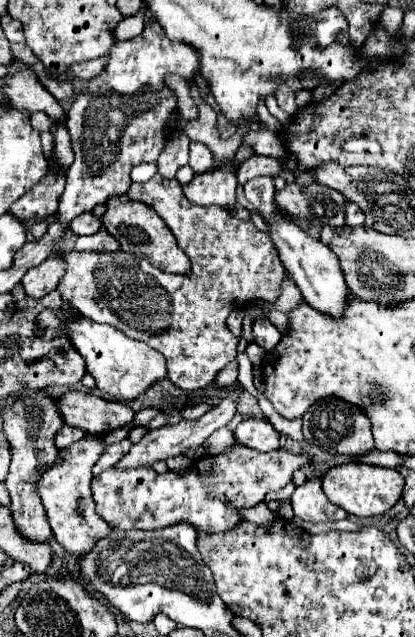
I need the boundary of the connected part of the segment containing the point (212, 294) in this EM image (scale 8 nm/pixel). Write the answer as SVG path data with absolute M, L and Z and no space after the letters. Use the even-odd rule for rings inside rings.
M156 174L148 182L132 182L126 196L150 204L162 216L162 220L168 224L176 240L180 240L180 248L184 248L184 252L192 260L190 276L162 274L158 272L158 268L144 268L144 262L136 262L136 256L126 252L72 250L66 252L66 274L58 284L58 292L82 316L88 316L100 324L114 326L116 330L124 332L128 338L142 340L148 346L160 350L166 358L168 378L188 396L198 396L214 382L216 374L236 358L238 338L226 326L228 314L232 310L244 308L244 304L238 302L263 300L274 304L280 296L280 284L286 278L286 270L280 266L272 240L266 232L258 230L248 220L238 220L226 208L200 208L192 204L184 196L182 184L174 178L168 180Z

